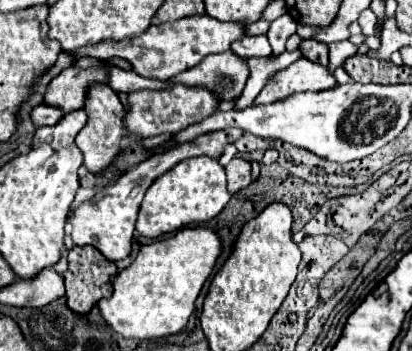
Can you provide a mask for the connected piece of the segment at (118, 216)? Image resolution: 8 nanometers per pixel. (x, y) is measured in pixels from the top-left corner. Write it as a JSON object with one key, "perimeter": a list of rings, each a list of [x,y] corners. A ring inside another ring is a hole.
{"perimeter":[[[227,127],[227,129],[219,129],[213,133],[205,133],[201,137],[195,137],[193,141],[181,143],[181,145],[173,145],[161,153],[155,153],[153,157],[149,157],[149,161],[143,161],[141,165],[137,165],[133,171],[121,175],[115,183],[103,187],[101,191],[95,193],[95,197],[91,197],[89,201],[81,203],[73,215],[69,217],[69,223],[73,227],[71,237],[75,241],[75,245],[85,247],[91,245],[95,249],[99,249],[109,261],[119,261],[125,259],[131,253],[131,245],[133,245],[133,233],[135,233],[135,221],[137,221],[137,213],[143,201],[145,191],[149,189],[149,185],[163,175],[165,171],[169,171],[171,167],[175,167],[177,163],[181,163],[183,159],[189,157],[199,157],[199,155],[207,155],[207,157],[219,157],[219,153],[225,149],[225,145],[233,143],[235,139],[239,139],[243,135],[241,129],[237,127]]]}

